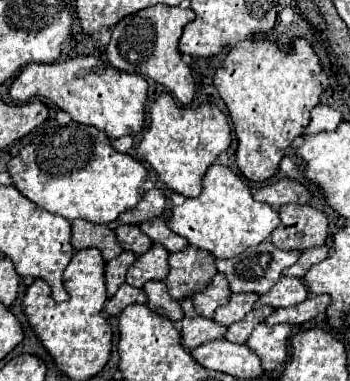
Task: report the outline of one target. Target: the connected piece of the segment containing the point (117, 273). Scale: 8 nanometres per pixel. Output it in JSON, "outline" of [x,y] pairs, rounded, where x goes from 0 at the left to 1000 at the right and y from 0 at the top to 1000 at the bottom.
{"outline":[[[354,659],[349,669],[337,669],[331,680],[303,690],[303,753],[309,753],[309,780],[320,780],[331,769],[331,759],[354,743],[360,732],[360,711],[366,701],[389,685],[389,664],[377,659]]]}

